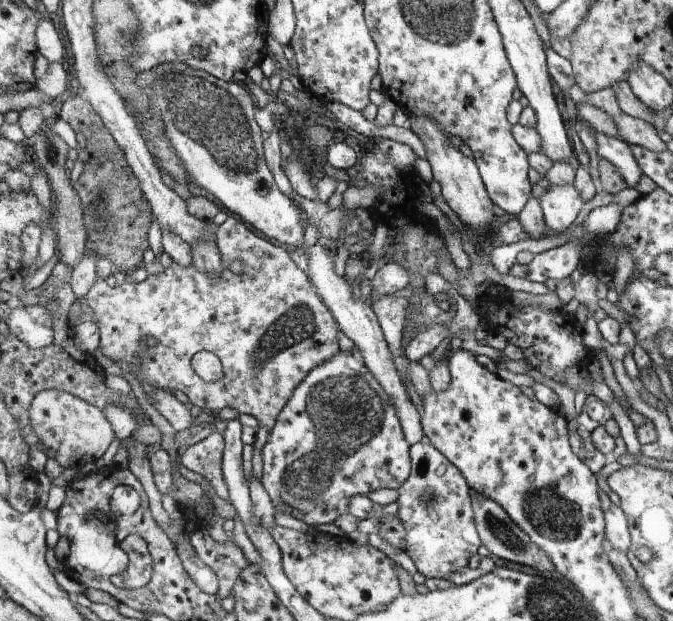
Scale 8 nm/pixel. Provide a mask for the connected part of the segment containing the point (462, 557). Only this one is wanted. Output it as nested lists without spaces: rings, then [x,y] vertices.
[[[430,443],[411,445],[410,455],[410,478],[397,488],[398,516],[407,529],[406,552],[425,578],[448,579],[452,572],[466,568],[480,546],[471,505],[473,491],[460,469]]]

